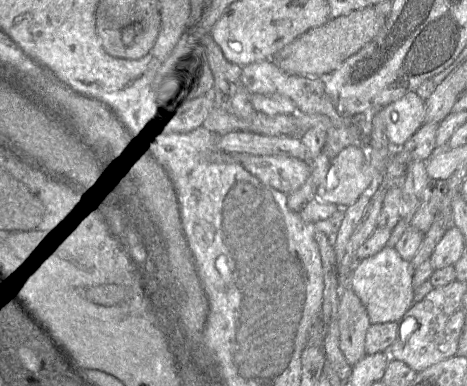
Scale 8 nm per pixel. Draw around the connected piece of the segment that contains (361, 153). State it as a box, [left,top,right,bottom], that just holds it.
[316,146,376,208]

